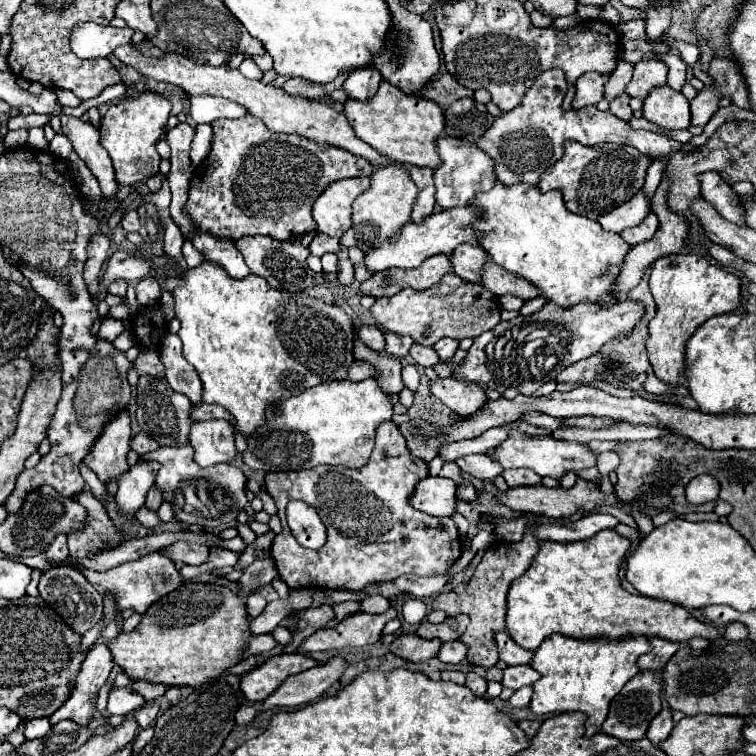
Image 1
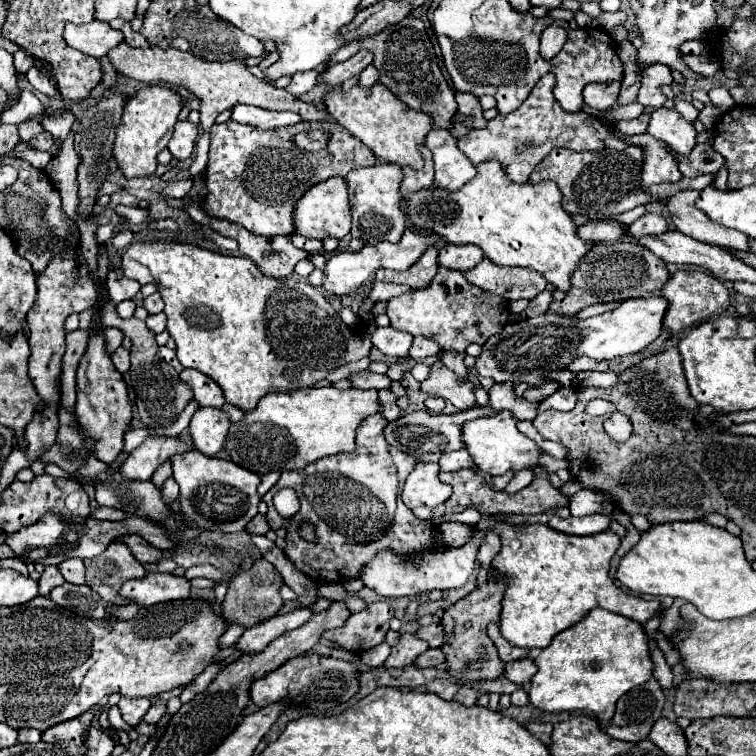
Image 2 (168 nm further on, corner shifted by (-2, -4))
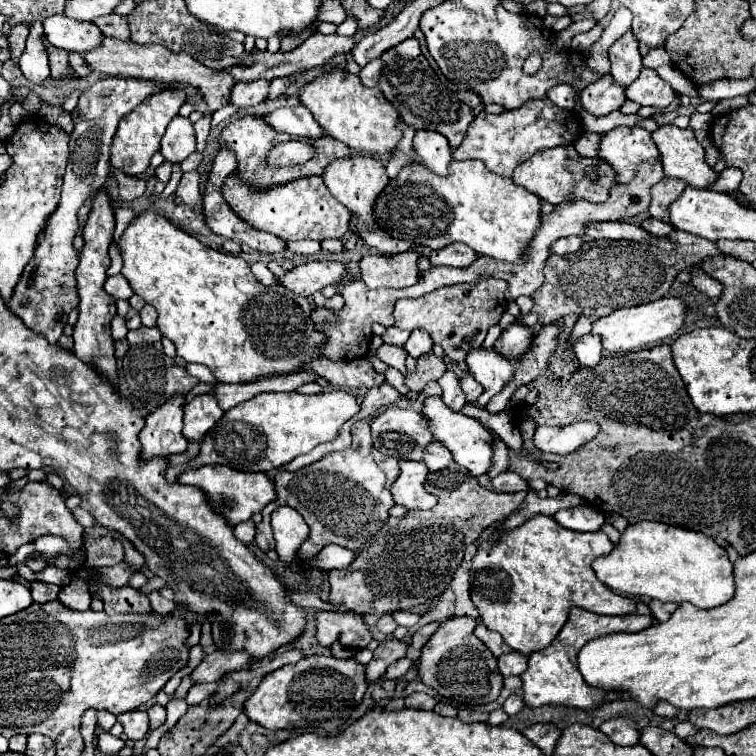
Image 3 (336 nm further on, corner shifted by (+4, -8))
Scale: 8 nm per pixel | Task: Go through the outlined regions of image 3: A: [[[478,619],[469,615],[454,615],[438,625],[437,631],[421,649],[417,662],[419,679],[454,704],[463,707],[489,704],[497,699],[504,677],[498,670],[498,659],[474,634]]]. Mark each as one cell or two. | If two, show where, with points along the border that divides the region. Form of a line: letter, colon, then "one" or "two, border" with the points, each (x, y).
A: one

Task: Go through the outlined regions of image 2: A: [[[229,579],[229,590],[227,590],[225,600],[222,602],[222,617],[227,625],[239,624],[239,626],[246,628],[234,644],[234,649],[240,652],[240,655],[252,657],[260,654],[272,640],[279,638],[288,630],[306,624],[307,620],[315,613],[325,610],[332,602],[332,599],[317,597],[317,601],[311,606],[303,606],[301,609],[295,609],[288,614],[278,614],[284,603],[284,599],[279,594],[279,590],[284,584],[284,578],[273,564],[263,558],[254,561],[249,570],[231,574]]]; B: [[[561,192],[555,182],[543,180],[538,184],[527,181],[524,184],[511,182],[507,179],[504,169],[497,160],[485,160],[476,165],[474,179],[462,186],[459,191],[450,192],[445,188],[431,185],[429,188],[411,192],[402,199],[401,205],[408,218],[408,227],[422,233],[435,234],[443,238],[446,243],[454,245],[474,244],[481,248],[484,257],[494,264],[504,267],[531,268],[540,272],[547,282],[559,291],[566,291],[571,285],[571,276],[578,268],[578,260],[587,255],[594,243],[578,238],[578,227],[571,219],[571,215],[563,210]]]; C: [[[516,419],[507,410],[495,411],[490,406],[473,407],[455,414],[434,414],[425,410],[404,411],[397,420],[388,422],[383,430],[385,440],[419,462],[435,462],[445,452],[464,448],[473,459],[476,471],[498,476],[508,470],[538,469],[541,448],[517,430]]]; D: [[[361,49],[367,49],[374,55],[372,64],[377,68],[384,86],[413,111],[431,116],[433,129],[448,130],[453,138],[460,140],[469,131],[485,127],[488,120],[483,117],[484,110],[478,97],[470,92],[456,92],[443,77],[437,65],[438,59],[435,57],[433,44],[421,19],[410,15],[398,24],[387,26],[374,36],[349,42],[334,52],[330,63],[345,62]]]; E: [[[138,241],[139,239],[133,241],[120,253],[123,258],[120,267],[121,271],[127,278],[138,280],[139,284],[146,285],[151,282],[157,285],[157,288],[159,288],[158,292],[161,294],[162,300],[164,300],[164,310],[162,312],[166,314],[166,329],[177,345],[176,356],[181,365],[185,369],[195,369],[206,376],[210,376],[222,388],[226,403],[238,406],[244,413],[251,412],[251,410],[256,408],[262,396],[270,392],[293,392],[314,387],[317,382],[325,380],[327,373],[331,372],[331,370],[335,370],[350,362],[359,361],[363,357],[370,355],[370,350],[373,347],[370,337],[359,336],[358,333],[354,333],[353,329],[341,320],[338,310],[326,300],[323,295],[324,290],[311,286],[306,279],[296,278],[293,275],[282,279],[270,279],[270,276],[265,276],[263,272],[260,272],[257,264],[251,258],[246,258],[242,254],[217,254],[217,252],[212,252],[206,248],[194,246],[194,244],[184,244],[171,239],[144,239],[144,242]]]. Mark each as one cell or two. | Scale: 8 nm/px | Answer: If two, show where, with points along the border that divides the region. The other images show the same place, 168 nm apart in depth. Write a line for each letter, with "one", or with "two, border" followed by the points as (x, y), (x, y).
A: two, border (278, 614), (262, 620), (246, 629)
B: one
C: two, border (496, 411), (493, 415), (483, 415), (469, 419), (461, 426), (460, 433), (465, 446)
D: two, border (456, 92), (454, 100), (457, 108), (452, 119), (450, 131)
E: one

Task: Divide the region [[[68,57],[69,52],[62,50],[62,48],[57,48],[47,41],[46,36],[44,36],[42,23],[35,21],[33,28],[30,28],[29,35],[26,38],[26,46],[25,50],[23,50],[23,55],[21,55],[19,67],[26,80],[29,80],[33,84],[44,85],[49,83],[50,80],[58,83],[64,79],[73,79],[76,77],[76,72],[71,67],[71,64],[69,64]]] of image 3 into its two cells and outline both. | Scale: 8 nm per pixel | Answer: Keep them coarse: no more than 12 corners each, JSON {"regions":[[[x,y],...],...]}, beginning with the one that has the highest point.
{"regions":[[[35,21],[19,61],[33,84],[50,82],[50,66],[41,41],[44,29]],[[41,41],[48,57],[50,79],[58,83],[76,77],[69,52]]]}

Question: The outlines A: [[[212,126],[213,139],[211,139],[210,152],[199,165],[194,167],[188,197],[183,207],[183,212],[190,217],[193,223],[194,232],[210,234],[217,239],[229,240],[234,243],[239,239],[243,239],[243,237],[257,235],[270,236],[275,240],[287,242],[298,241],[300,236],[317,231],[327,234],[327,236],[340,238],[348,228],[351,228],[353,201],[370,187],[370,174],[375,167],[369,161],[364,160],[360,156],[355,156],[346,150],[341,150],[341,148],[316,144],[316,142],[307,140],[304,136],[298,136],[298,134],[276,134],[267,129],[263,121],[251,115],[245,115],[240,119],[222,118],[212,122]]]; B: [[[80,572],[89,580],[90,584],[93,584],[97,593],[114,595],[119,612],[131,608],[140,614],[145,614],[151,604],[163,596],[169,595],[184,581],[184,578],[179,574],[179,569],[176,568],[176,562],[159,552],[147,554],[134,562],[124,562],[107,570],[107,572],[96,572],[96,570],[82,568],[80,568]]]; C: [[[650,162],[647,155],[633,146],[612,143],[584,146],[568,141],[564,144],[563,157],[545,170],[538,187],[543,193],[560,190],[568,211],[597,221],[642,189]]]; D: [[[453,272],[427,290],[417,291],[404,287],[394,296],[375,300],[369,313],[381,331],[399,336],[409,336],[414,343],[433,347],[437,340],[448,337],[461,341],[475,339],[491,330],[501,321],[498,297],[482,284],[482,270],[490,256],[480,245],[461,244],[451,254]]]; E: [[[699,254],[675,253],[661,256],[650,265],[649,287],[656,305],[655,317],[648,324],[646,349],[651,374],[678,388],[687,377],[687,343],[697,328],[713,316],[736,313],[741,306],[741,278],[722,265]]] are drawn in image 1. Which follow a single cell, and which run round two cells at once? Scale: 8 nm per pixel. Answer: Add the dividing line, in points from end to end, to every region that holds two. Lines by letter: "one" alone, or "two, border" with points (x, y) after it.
A: two, border (369, 177), (356, 176), (337, 179), (316, 198), (312, 204), (311, 214), (318, 230)
B: one
C: one
D: two, border (453, 273), (462, 279), (481, 283)
E: one

